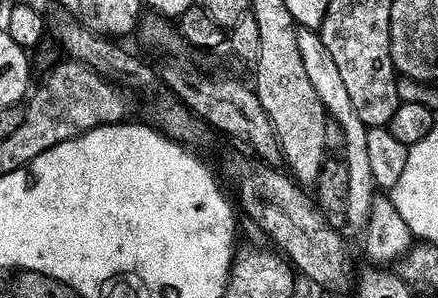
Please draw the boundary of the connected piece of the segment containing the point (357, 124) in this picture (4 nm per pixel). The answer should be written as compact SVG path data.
M300 29L298 31L298 44L301 58L305 65L306 73L321 98L324 108L326 108L329 118L341 128L343 134L343 144L346 155L343 161L349 172L349 204L347 205L347 226L366 227L373 200L377 197L377 187L373 180L373 168L370 167L369 157L369 127L360 120L360 116L354 111L350 103L349 92L346 91L345 83L342 81L341 72L338 71L337 64L333 61L333 56L329 55L329 50L325 48L323 37L320 33L311 30Z

